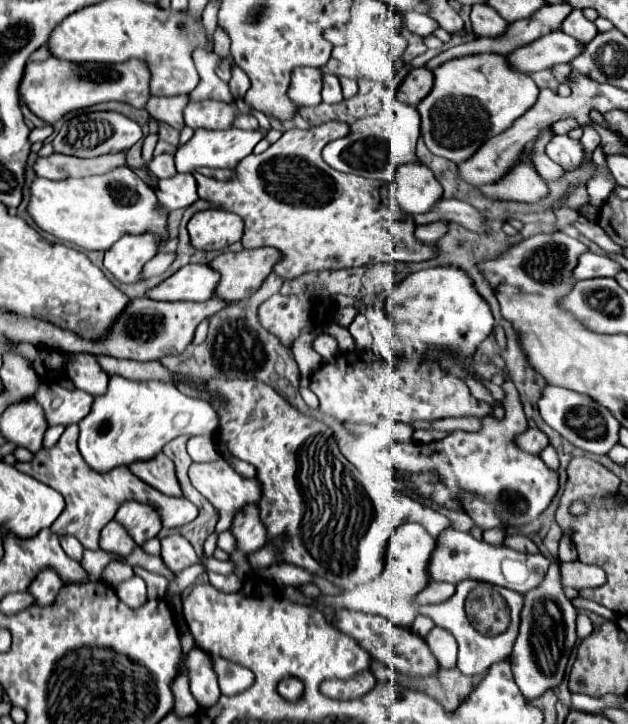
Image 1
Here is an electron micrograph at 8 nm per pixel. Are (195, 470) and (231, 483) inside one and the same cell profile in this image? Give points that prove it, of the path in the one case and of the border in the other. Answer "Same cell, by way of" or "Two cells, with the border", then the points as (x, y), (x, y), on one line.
Same cell, by way of (212, 481)

